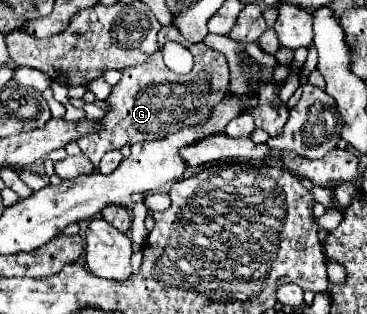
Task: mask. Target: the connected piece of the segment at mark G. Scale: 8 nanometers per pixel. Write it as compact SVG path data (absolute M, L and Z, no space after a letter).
M163 26L159 30L159 48L163 48L165 42L169 41L185 44L195 56L195 68L193 68L191 80L185 80L185 82L175 80L173 72L163 64L161 50L149 56L145 64L123 70L123 78L119 80L117 86L113 86L109 98L103 100L105 104L109 104L109 108L101 118L101 128L95 132L83 134L77 140L81 152L87 154L87 158L93 164L99 164L105 152L119 150L125 144L159 140L171 132L179 132L179 128L195 126L207 120L207 116L211 114L211 108L225 98L227 86L229 86L227 60L219 52L203 46L201 42L191 44L186 41L175 26Z

